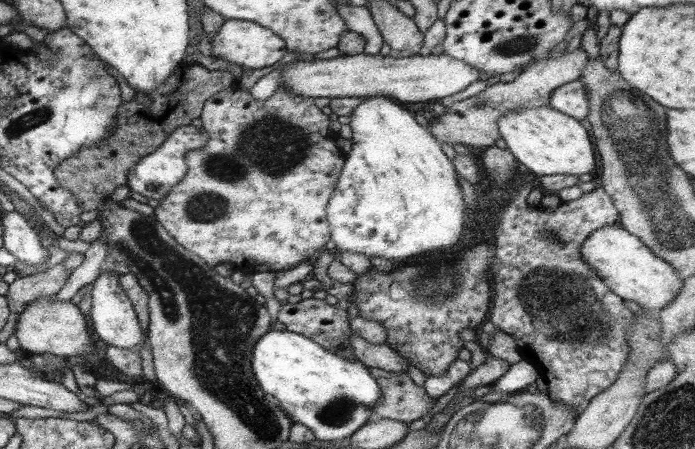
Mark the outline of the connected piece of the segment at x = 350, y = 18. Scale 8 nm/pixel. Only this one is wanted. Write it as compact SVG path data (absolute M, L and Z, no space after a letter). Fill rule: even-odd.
M339 6L339 14L347 22L349 32L361 34L365 38L363 54L379 56L379 50L385 42L383 42L383 36L379 34L379 30L373 22L369 8L367 6Z

